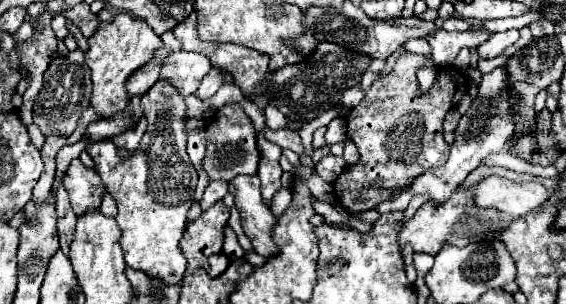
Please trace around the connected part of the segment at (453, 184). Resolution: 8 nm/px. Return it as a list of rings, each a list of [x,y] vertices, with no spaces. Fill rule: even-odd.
[[[497,67],[491,73],[483,73],[477,93],[479,95],[469,107],[469,111],[459,119],[459,125],[455,129],[455,141],[449,147],[449,157],[445,165],[441,169],[429,169],[429,173],[421,173],[421,177],[417,177],[417,181],[413,181],[407,191],[413,191],[413,195],[427,195],[435,205],[445,203],[457,191],[463,179],[485,161],[485,157],[489,157],[491,153],[499,153],[505,143],[513,137],[515,121],[513,113],[509,113],[513,105],[509,103],[511,89],[509,79],[505,77],[505,69]]]

